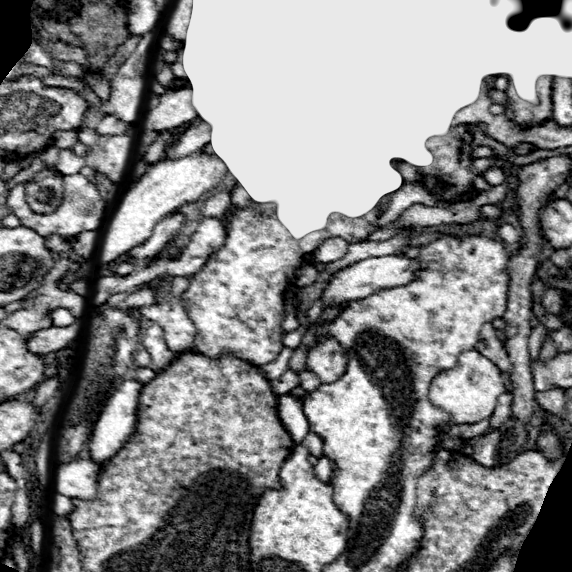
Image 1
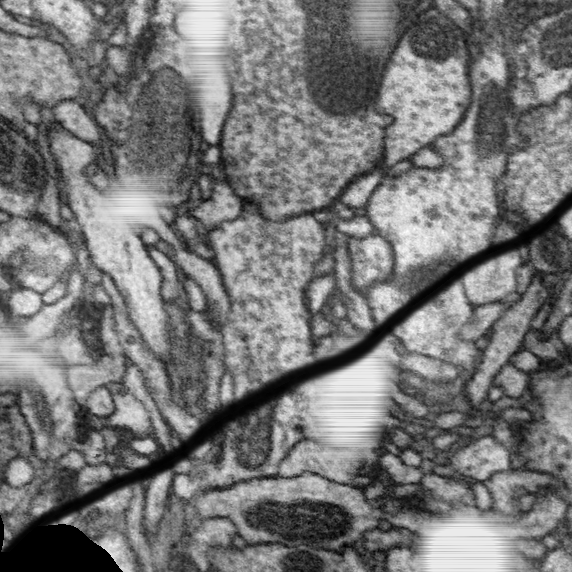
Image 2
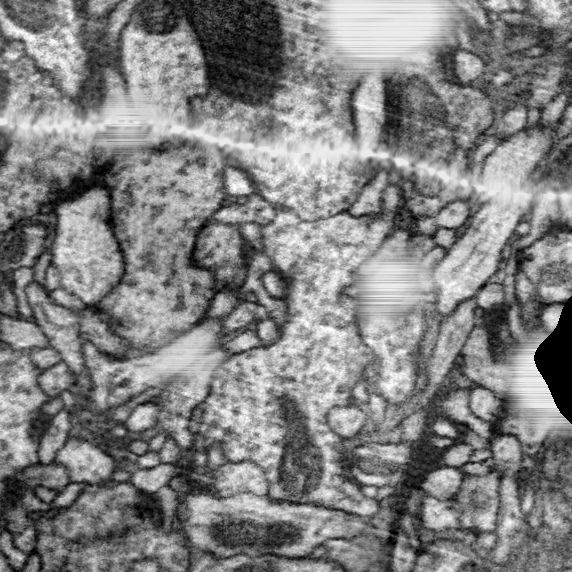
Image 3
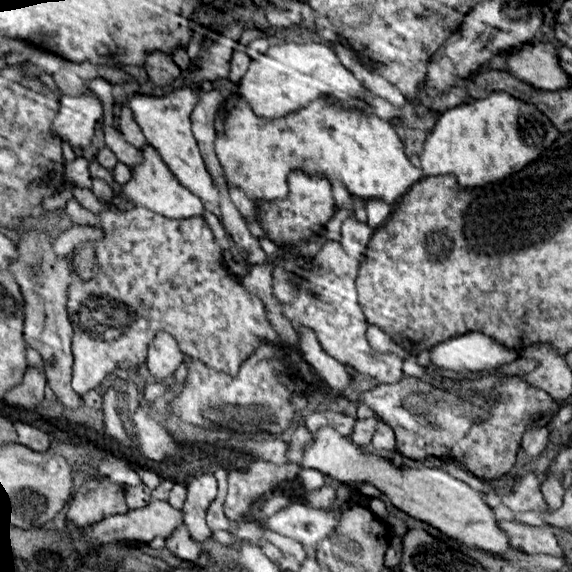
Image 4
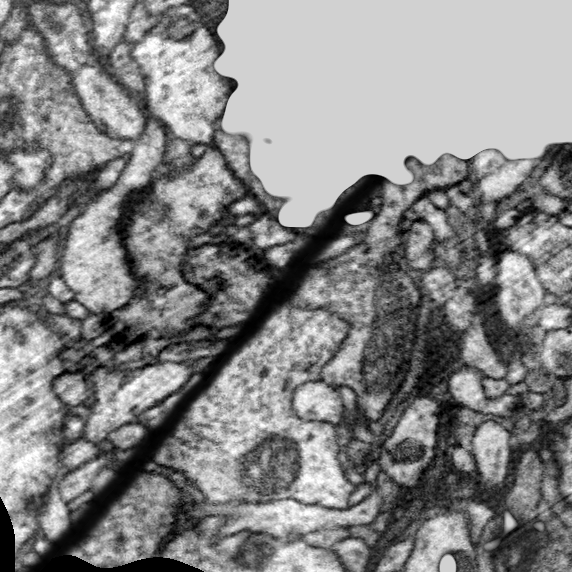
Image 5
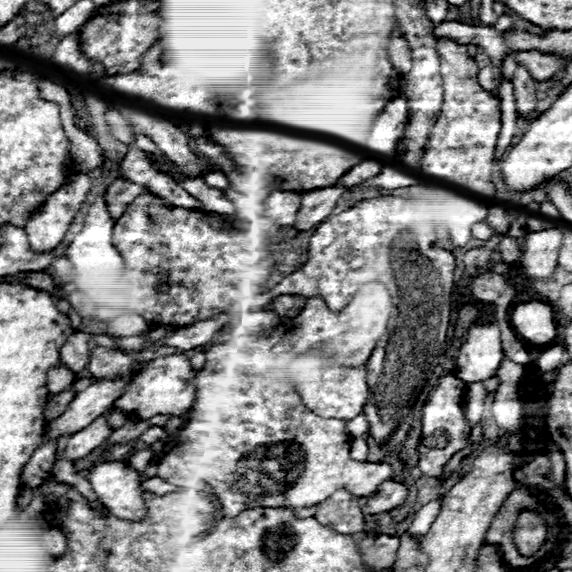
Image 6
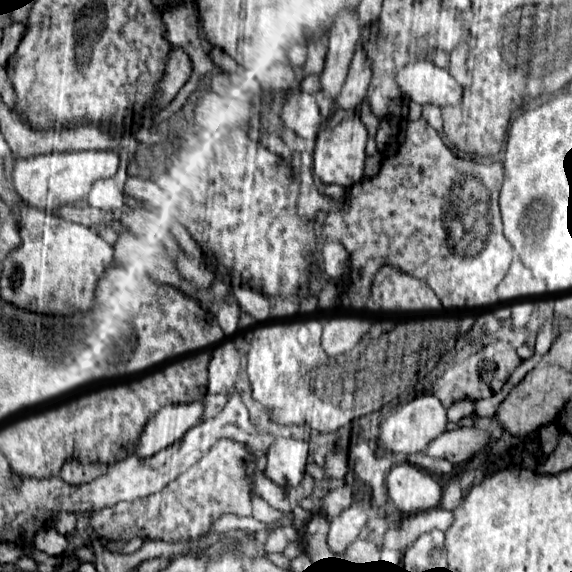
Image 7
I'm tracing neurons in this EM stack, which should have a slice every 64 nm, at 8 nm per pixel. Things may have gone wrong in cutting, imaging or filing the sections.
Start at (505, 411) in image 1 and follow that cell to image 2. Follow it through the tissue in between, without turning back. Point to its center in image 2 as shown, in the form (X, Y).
(524, 273)

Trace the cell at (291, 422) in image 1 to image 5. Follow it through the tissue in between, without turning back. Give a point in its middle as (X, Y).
(248, 205)

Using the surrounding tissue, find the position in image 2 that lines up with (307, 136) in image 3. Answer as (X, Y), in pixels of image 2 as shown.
(272, 140)

